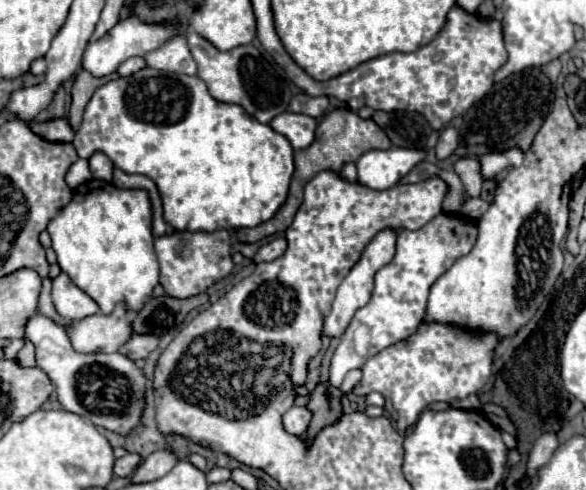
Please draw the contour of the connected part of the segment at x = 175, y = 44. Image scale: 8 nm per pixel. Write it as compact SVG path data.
M177 35L173 39L169 39L163 47L147 53L145 61L153 69L163 69L163 71L173 71L173 73L195 75L195 71L197 71L197 65L193 63L191 51L189 51L183 35Z

